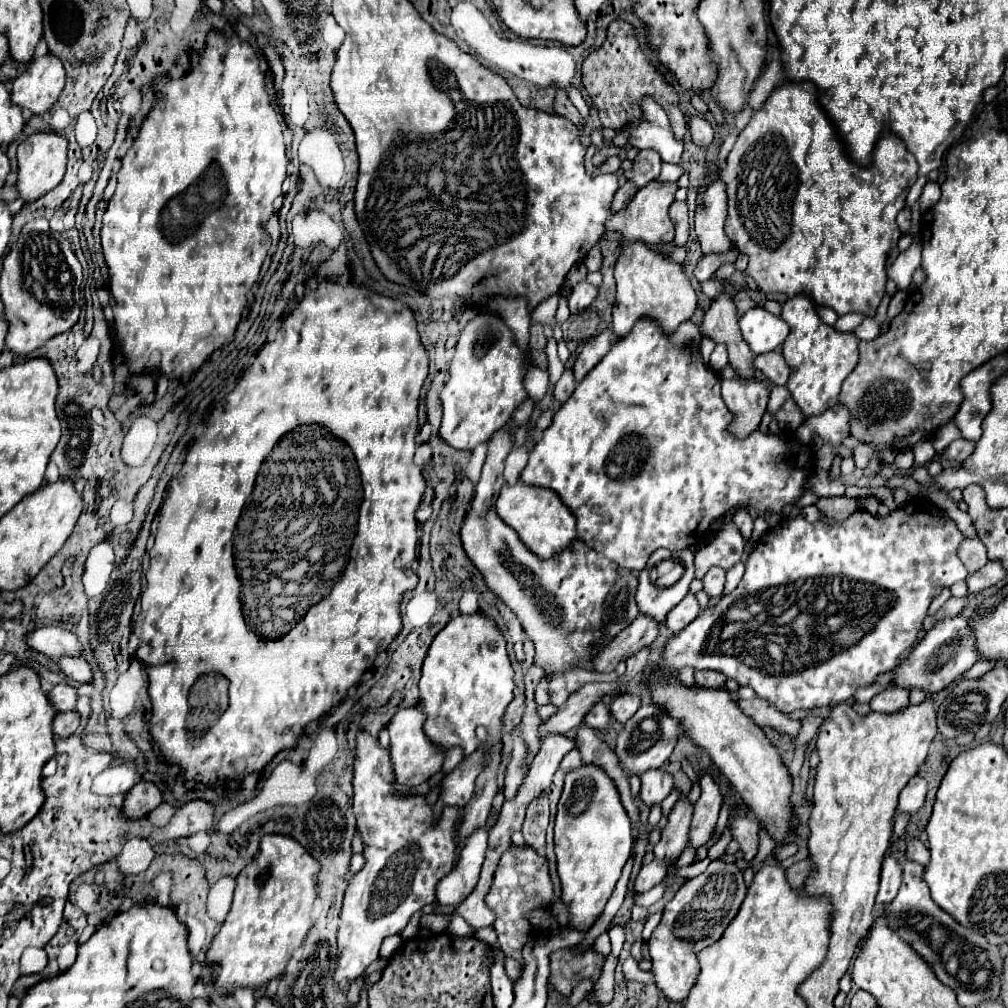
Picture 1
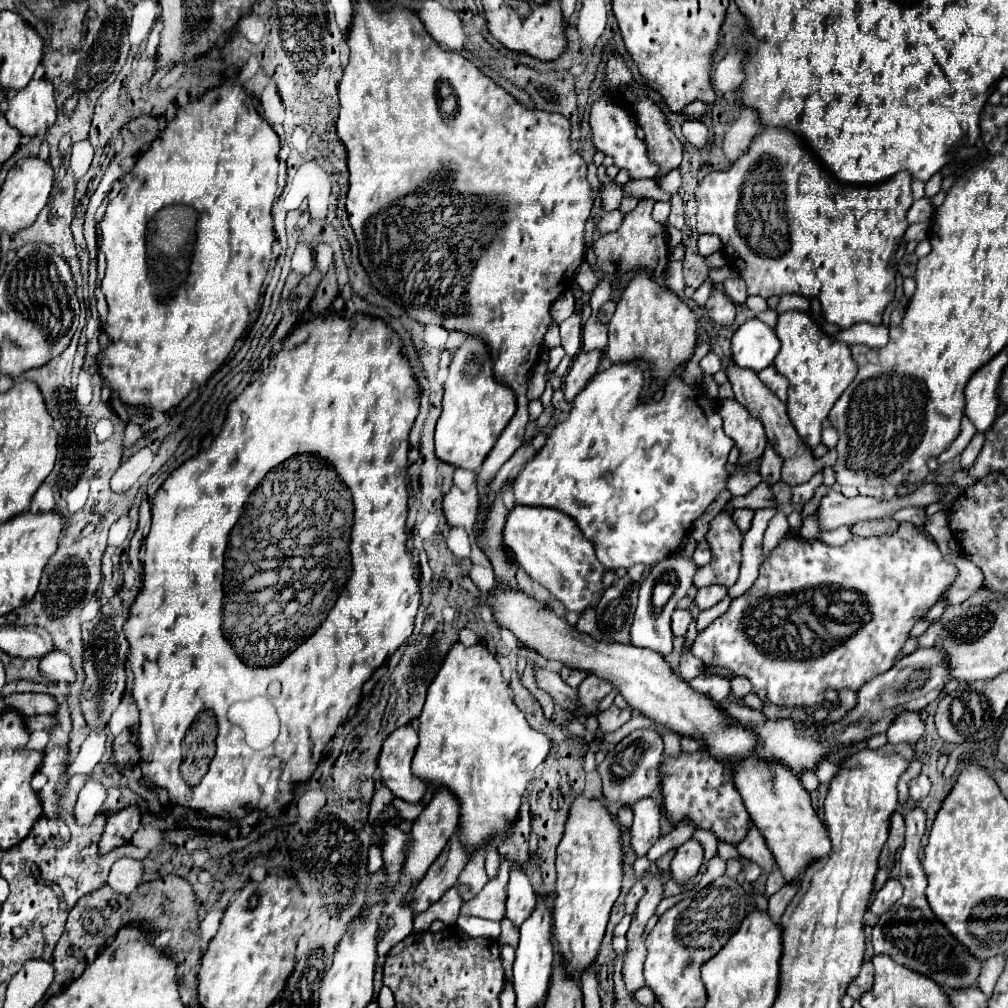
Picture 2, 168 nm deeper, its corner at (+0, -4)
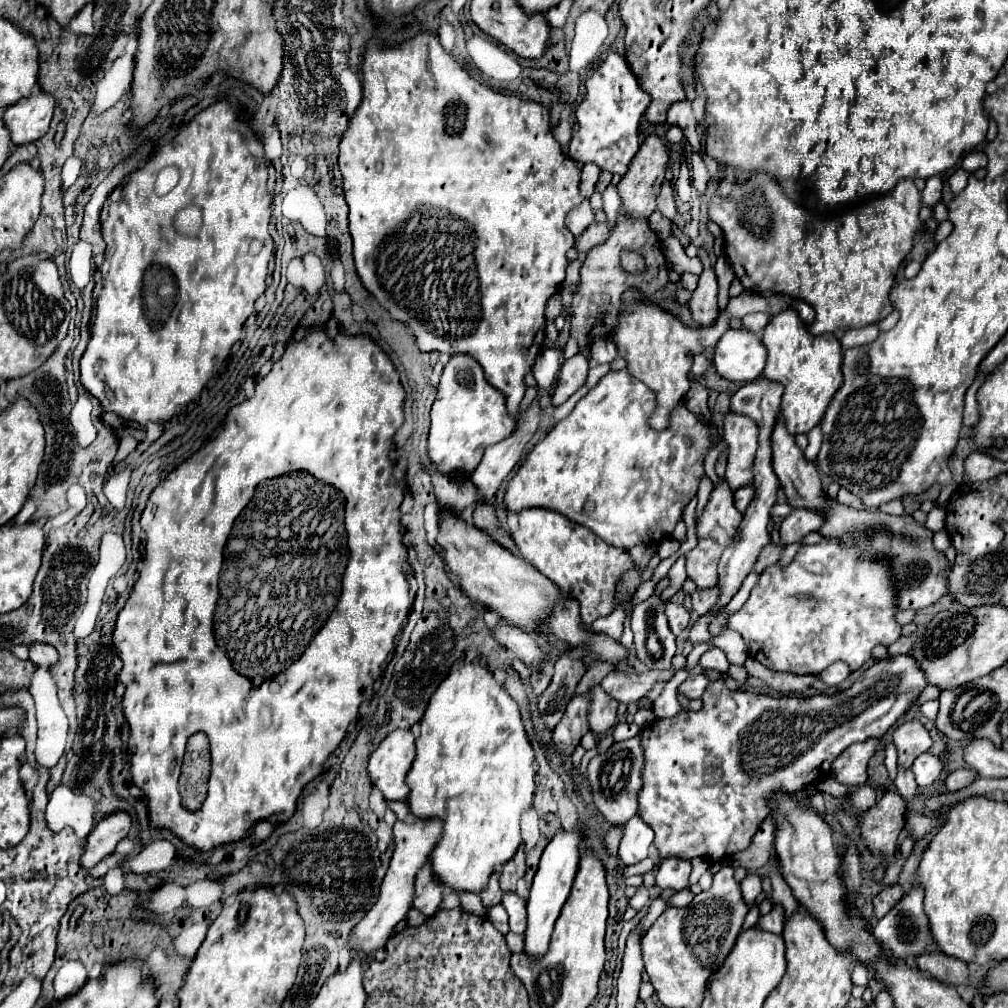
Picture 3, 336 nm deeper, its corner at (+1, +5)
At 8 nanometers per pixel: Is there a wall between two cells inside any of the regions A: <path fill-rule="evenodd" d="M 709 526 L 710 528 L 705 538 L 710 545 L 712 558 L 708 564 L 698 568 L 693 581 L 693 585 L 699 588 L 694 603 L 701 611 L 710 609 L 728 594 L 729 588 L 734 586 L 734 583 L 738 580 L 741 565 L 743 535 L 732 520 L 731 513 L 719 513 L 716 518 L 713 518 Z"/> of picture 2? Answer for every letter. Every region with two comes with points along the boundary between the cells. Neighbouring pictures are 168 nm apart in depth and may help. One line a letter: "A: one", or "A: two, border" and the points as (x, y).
A: two, border (728, 588), (721, 583), (711, 583), (699, 589)

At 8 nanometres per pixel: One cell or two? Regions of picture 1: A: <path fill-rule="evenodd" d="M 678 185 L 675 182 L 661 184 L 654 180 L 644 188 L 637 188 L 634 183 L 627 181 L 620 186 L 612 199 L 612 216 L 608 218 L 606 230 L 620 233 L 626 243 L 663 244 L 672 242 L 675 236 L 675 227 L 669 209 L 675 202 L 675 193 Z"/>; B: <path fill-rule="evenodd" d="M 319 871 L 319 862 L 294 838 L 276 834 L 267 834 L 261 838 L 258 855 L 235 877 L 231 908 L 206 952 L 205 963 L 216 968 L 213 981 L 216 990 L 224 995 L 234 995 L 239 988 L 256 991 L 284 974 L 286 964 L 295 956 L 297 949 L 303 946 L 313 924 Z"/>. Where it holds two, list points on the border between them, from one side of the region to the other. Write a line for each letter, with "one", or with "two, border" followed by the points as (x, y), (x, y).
A: two, border (638, 188), (624, 207), (612, 213)
B: one

